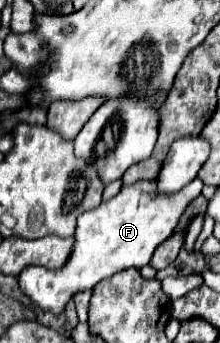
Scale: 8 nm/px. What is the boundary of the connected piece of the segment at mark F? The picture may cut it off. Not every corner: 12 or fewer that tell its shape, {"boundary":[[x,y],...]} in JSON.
{"boundary":[[137,181],[77,217],[59,271],[25,267],[21,291],[61,313],[77,291],[141,269],[201,195]]}

